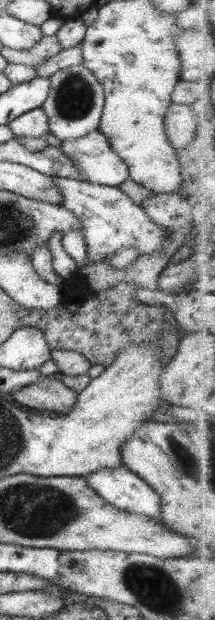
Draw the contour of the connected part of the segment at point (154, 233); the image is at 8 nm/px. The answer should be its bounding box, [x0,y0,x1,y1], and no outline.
[51,177,167,265]

